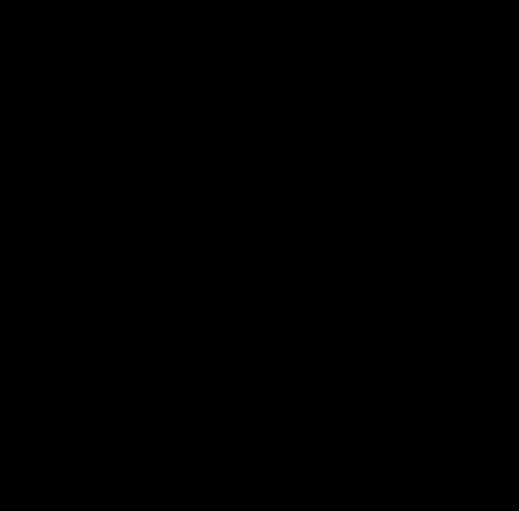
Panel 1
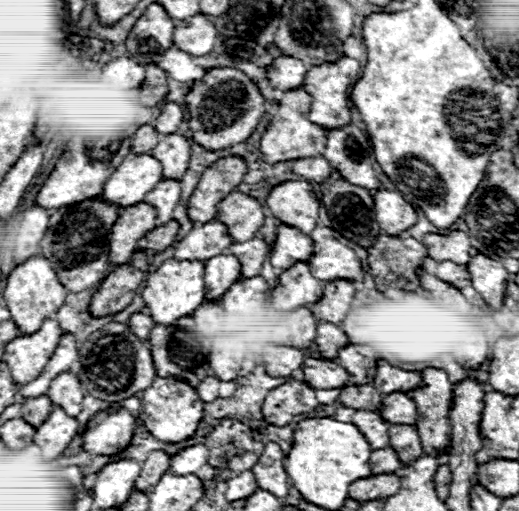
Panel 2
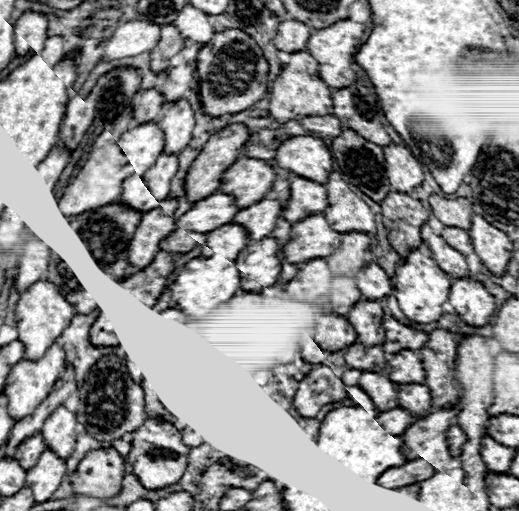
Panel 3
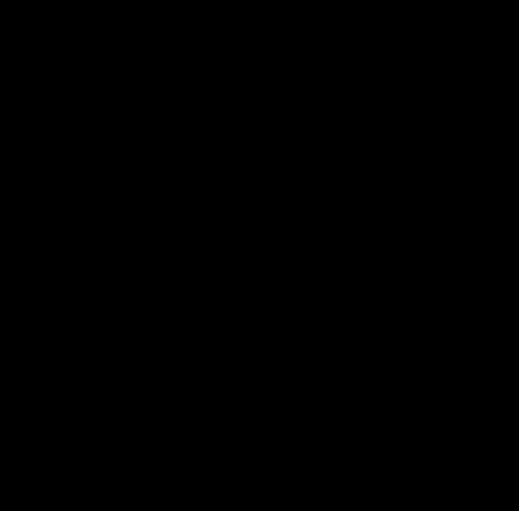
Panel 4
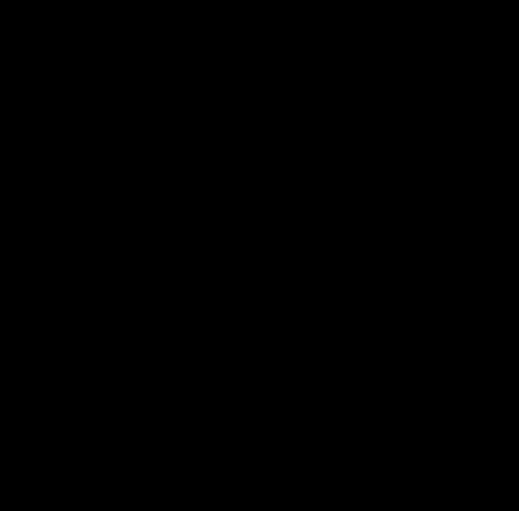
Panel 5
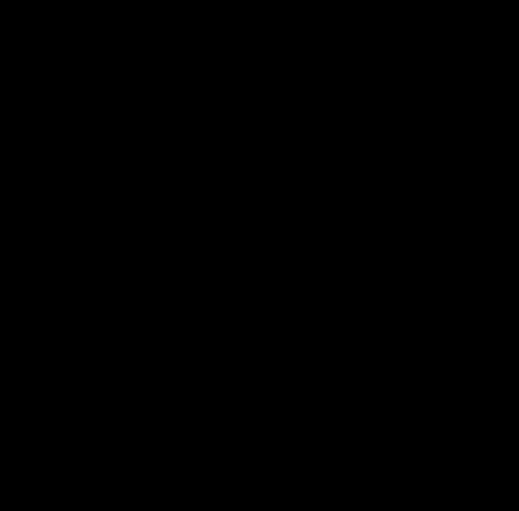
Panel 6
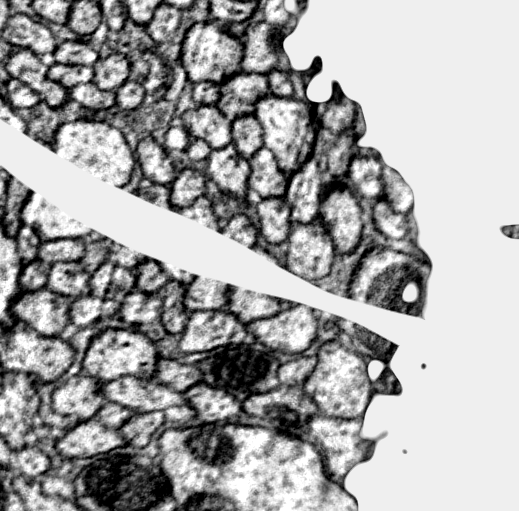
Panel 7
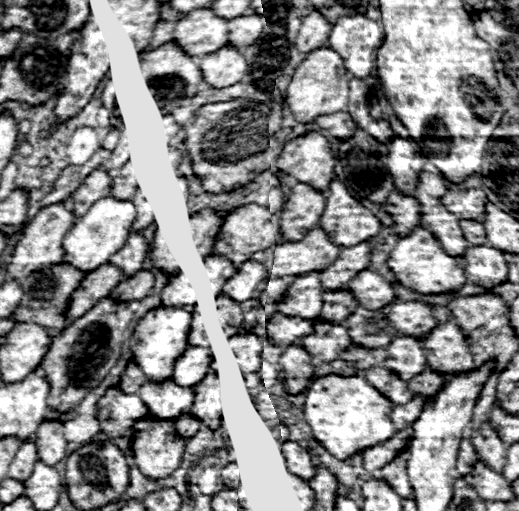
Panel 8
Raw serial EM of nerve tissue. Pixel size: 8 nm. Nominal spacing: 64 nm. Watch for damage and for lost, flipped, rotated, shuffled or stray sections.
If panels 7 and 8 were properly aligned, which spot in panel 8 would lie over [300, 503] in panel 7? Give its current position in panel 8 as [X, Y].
[418, 38]

